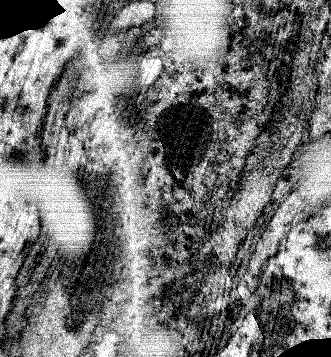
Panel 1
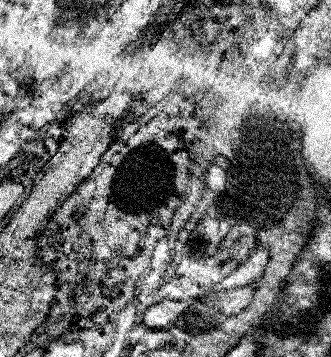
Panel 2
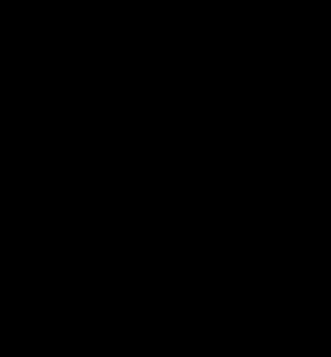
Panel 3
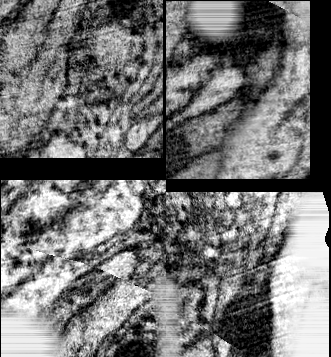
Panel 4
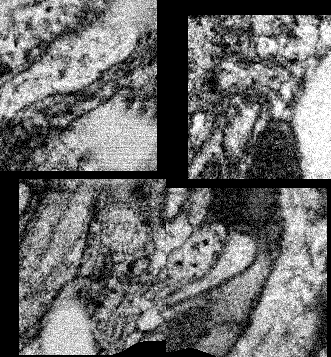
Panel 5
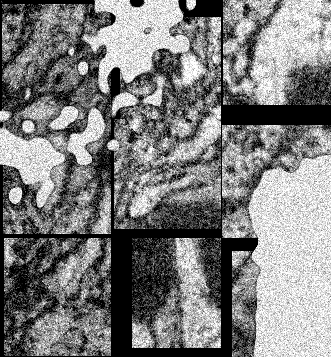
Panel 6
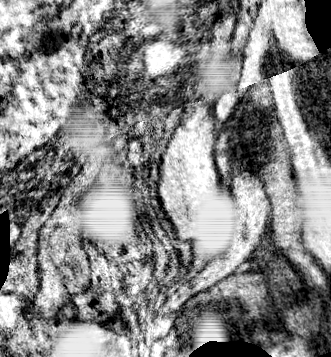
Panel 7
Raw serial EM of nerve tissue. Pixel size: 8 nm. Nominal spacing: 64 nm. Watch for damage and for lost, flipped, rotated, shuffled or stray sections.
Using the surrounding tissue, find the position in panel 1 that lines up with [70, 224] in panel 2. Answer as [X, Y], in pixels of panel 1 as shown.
[252, 78]

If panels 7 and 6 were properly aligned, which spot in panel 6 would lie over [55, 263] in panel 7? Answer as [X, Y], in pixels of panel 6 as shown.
[50, 18]

